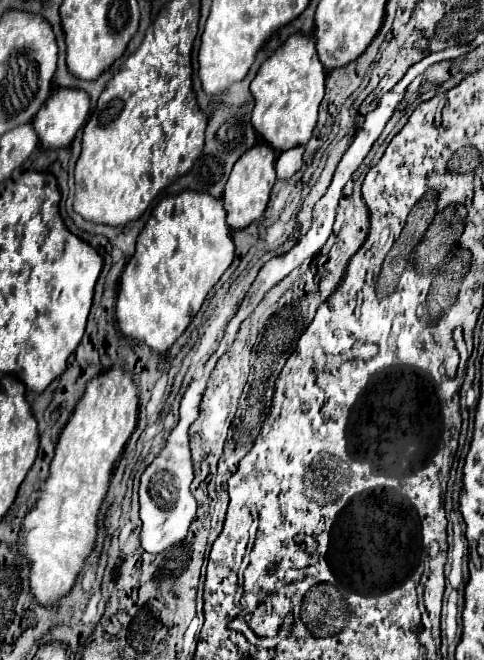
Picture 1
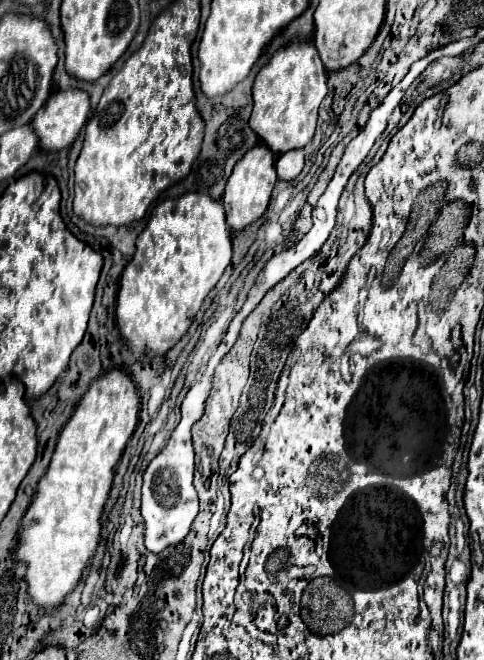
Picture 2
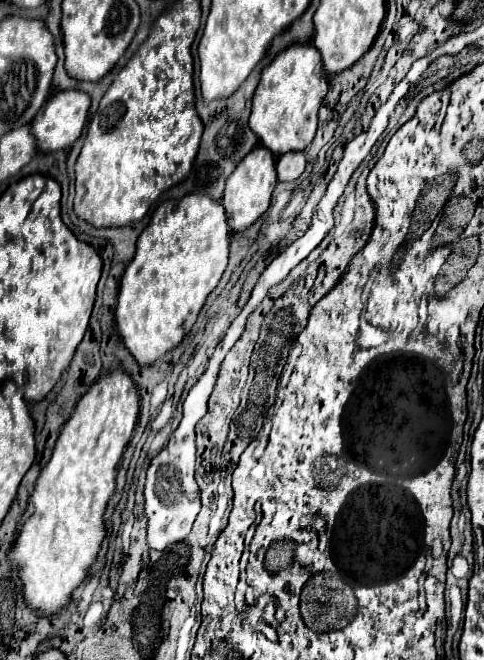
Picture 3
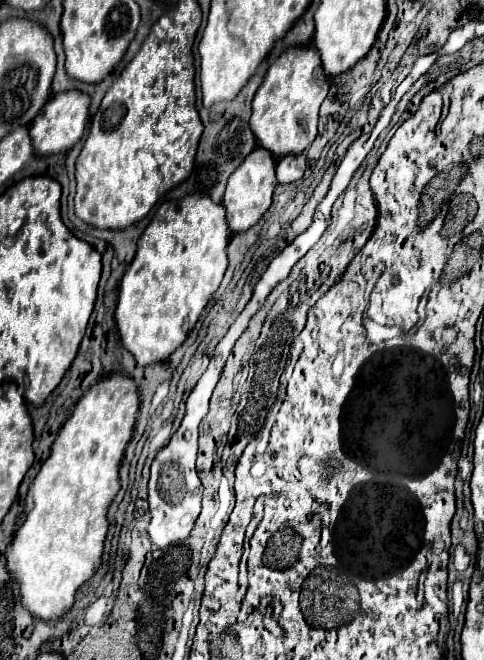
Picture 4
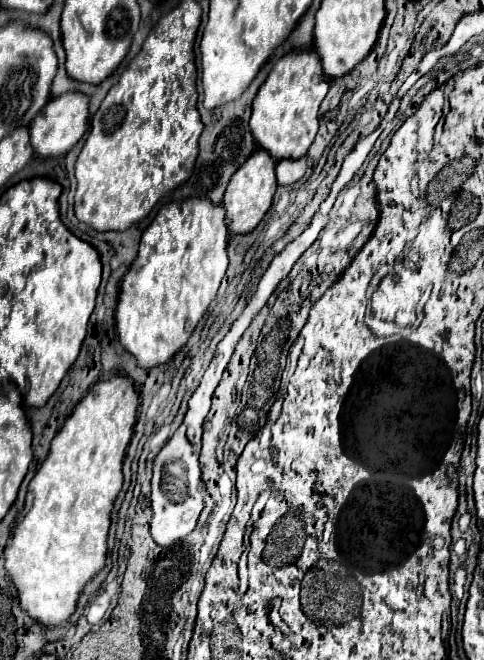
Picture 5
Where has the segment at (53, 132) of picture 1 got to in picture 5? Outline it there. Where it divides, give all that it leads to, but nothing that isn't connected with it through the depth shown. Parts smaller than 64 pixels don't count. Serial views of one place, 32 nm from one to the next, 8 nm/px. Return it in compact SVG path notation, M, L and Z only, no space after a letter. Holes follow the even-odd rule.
M68 92L64 96L50 98L48 104L36 114L36 120L30 124L32 148L38 156L60 156L72 150L72 146L84 136L88 126L88 96L82 92Z

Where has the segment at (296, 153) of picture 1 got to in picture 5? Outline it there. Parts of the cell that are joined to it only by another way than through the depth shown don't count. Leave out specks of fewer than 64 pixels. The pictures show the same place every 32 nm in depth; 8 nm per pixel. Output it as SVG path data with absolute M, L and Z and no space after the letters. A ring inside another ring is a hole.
M302 156L300 160L280 160L276 164L276 176L278 176L278 184L294 184L296 180L300 180L306 174L306 158Z

